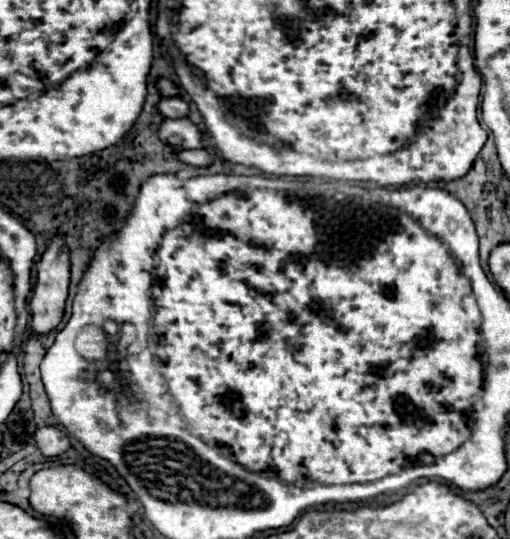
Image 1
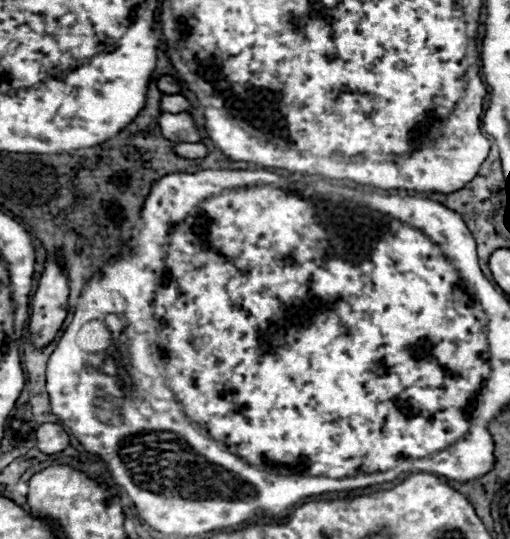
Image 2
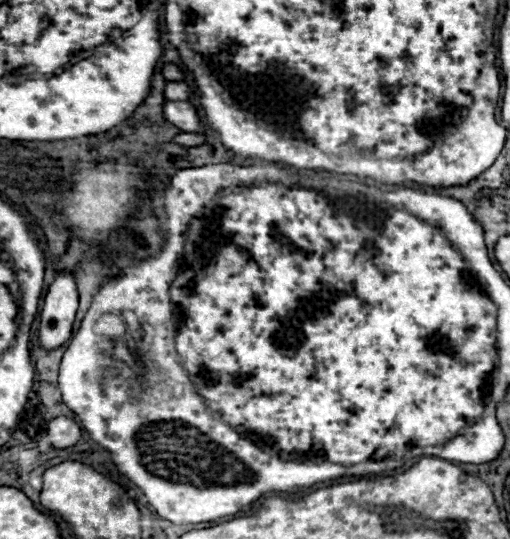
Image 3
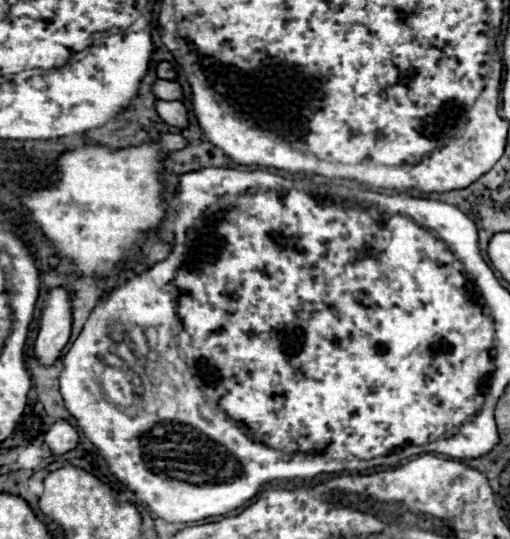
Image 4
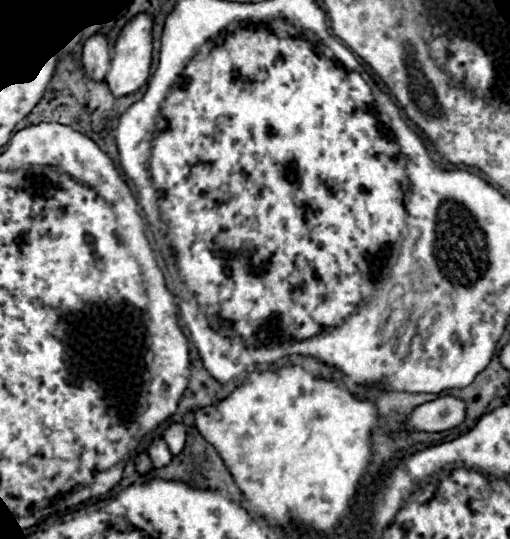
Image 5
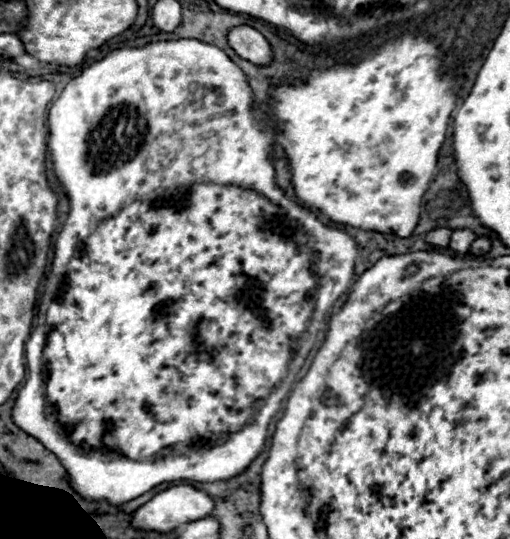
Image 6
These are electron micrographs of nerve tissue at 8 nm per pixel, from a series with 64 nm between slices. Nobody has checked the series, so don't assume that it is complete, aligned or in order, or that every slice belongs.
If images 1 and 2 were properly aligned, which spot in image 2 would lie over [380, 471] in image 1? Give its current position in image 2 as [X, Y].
[377, 468]

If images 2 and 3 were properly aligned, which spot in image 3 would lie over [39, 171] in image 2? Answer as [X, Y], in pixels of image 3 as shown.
[52, 161]

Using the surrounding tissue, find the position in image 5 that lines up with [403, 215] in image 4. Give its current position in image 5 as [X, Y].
[145, 177]

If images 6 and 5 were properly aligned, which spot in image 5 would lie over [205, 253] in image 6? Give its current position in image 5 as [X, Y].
[312, 247]

